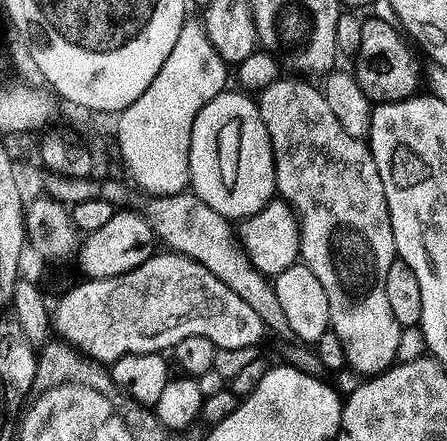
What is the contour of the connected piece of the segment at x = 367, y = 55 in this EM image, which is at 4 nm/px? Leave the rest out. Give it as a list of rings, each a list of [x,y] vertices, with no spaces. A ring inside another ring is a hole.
[[[375,17],[365,18],[361,29],[361,44],[354,54],[354,74],[362,93],[366,93],[374,105],[411,99],[417,94],[419,87],[416,86],[422,83],[422,79],[416,76],[416,59],[412,56],[409,40],[393,24]]]

